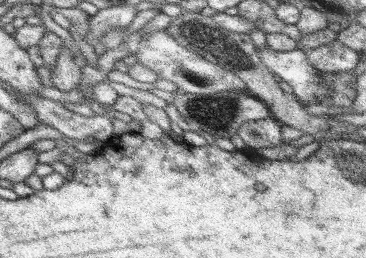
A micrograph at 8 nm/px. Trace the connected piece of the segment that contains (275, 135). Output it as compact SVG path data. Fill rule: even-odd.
M270 117L258 121L247 121L238 129L237 134L244 140L247 147L260 149L260 147L283 147L280 128L282 123Z

